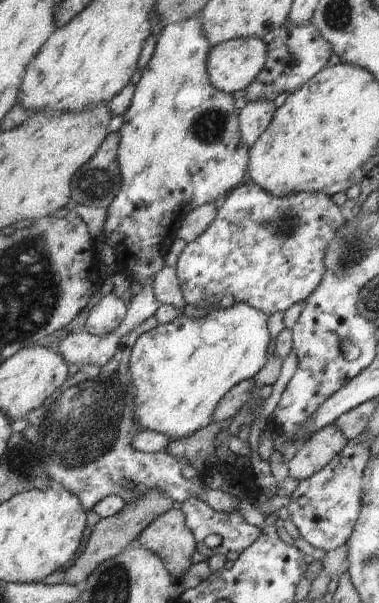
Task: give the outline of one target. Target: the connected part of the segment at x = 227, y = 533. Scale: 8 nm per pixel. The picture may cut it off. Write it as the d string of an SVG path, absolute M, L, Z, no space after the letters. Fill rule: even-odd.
M194 496L187 499L181 508L185 514L186 526L195 538L196 551L204 556L210 554L228 554L244 552L258 540L260 529L250 526L240 513L219 513L213 511L204 501ZM209 534L218 534L222 538L219 546L209 549L204 543Z

